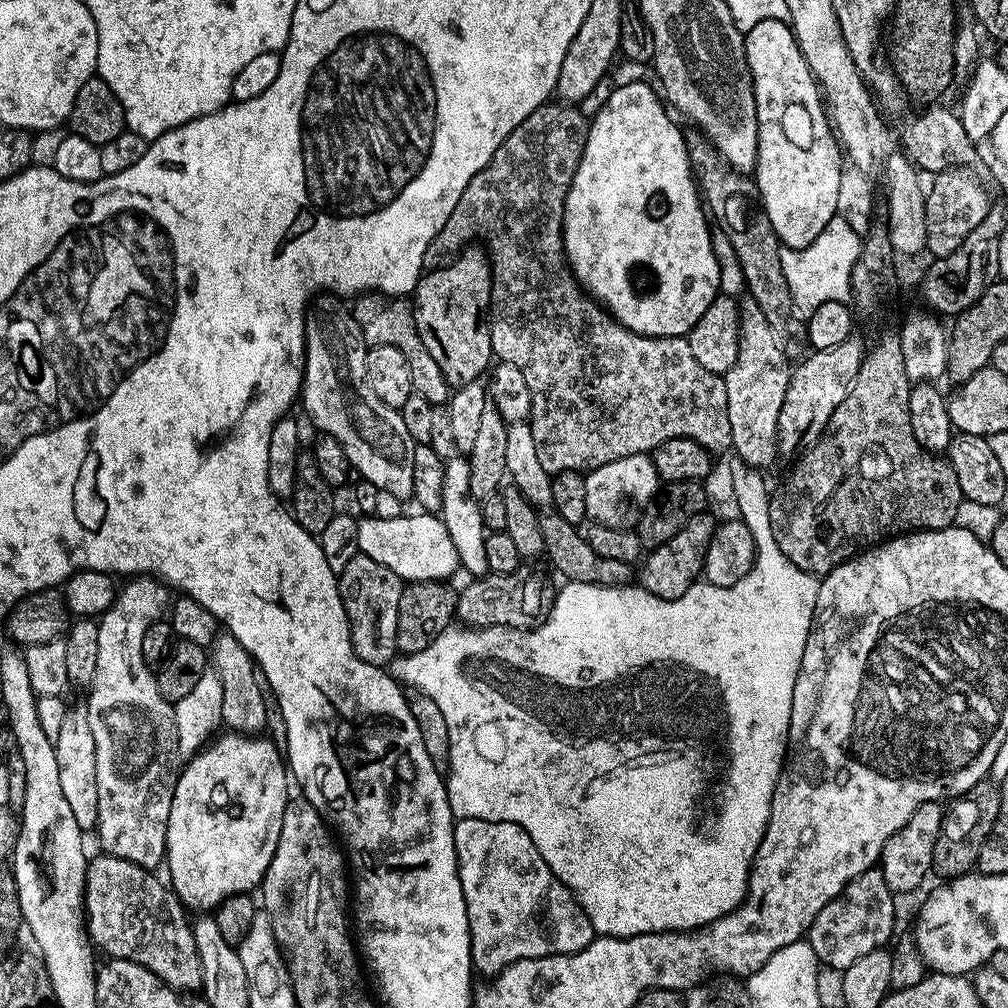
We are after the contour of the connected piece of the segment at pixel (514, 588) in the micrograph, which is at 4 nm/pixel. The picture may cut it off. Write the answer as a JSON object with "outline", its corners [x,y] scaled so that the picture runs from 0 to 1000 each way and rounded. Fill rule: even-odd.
{"outline":[[[520,563],[510,568],[481,568],[473,572],[454,590],[451,610],[465,622],[498,620],[500,623],[522,624],[532,622],[537,614],[540,581]]]}

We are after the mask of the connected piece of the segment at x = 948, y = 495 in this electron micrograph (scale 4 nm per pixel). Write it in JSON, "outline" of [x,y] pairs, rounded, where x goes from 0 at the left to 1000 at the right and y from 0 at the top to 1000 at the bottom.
{"outline":[[[889,327],[877,329],[866,341],[860,342],[857,358],[851,367],[851,375],[845,381],[843,391],[839,391],[835,403],[831,403],[831,407],[827,407],[819,427],[813,432],[812,438],[808,438],[806,443],[789,457],[791,460],[787,462],[782,477],[771,488],[769,485],[765,489],[762,497],[764,522],[768,526],[768,534],[776,546],[776,550],[780,550],[780,554],[784,554],[784,558],[788,558],[788,562],[792,562],[798,567],[820,569],[827,566],[833,560],[844,556],[846,552],[856,548],[858,544],[864,544],[886,532],[896,532],[910,526],[943,524],[947,521],[950,502],[957,495],[958,490],[954,486],[954,482],[950,482],[950,470],[946,470],[946,462],[940,459],[936,451],[921,448],[912,440],[911,436],[907,435],[907,429],[903,423],[903,410],[900,406],[902,384],[903,378],[895,357],[893,330]]]}

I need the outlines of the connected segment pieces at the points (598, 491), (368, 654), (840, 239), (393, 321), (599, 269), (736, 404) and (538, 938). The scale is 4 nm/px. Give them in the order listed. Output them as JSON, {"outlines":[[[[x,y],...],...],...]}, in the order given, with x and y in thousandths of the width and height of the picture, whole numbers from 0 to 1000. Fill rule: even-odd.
{"outlines":[[[[631,449],[625,453],[613,453],[609,457],[584,467],[579,473],[581,478],[581,506],[590,519],[618,524],[624,519],[623,515],[630,513],[651,491],[656,483],[655,471],[646,451]]],[[[355,550],[347,554],[343,565],[335,568],[335,578],[337,592],[345,610],[350,645],[355,649],[355,653],[359,653],[359,657],[385,661],[389,650],[394,650],[395,647],[393,642],[395,599],[402,582],[398,573],[378,559]]],[[[836,213],[828,216],[799,246],[775,245],[776,272],[780,272],[780,280],[784,284],[784,292],[788,296],[791,310],[801,312],[812,308],[815,300],[835,300],[841,302],[845,298],[845,269],[853,255],[855,235],[849,231],[847,224]]],[[[363,290],[352,295],[347,309],[357,325],[357,332],[361,335],[362,342],[382,341],[399,347],[403,359],[407,359],[407,375],[409,376],[409,387],[419,395],[423,395],[431,403],[443,402],[446,396],[446,382],[435,367],[435,359],[427,347],[423,347],[423,339],[415,331],[415,323],[411,319],[408,297],[400,294],[384,294],[382,290]]],[[[627,79],[624,83],[609,88],[604,93],[603,100],[592,109],[591,116],[589,114],[586,116],[581,145],[577,149],[577,157],[573,161],[569,181],[562,194],[560,250],[563,253],[563,264],[567,268],[567,273],[574,278],[576,286],[598,302],[606,310],[608,315],[613,320],[621,322],[626,329],[631,329],[634,333],[682,334],[685,326],[692,319],[692,315],[700,312],[700,304],[708,300],[708,296],[714,289],[713,262],[706,243],[707,227],[704,225],[703,215],[697,209],[696,211],[690,210],[696,206],[696,194],[692,189],[692,179],[688,174],[687,160],[683,158],[683,150],[679,144],[679,131],[663,116],[664,108],[656,92],[652,88],[651,91],[645,84],[638,83],[635,79]]],[[[745,296],[733,299],[734,342],[732,355],[724,368],[717,370],[720,383],[720,399],[724,411],[726,444],[743,464],[762,466],[772,456],[770,432],[772,411],[776,411],[776,399],[780,395],[780,383],[784,372],[784,354],[778,349],[772,331],[760,319],[756,304]]],[[[452,813],[448,826],[462,891],[468,959],[475,967],[487,970],[515,952],[563,948],[589,932],[585,911],[534,847],[522,823],[506,815]]]]}

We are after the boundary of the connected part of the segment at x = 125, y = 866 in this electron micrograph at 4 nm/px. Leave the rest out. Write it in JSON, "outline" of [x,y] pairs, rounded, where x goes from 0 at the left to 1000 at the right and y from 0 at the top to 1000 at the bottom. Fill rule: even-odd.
{"outline":[[[98,847],[91,849],[87,855],[87,863],[83,866],[83,900],[85,910],[85,924],[87,932],[96,941],[104,944],[104,949],[112,952],[131,952],[152,964],[163,976],[170,980],[199,979],[198,951],[196,942],[192,938],[190,920],[188,913],[183,911],[185,902],[175,891],[174,885],[162,872],[155,870],[154,864],[137,859],[128,853],[116,849]]]}

